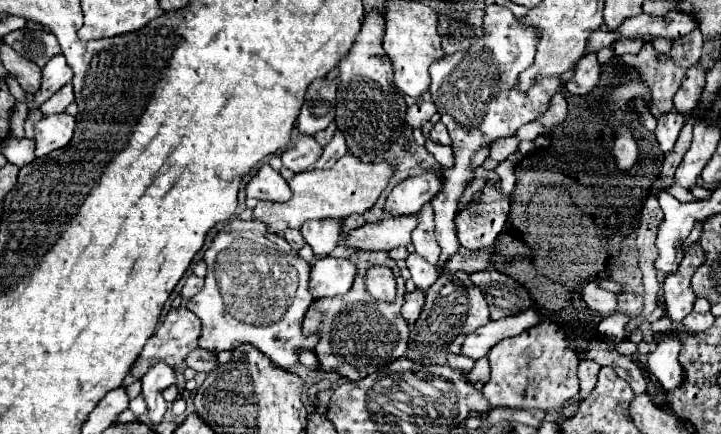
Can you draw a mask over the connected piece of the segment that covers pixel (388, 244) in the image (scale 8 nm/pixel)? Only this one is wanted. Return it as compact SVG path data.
M387 216L379 224L365 224L351 230L343 242L353 250L391 250L397 246L407 246L411 242L411 232L417 224L417 216Z

